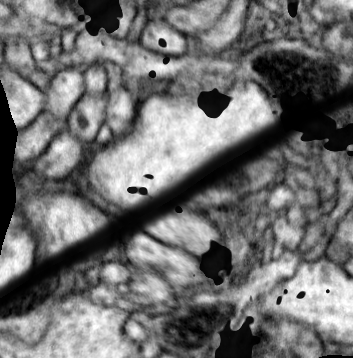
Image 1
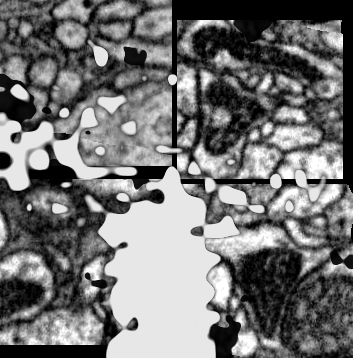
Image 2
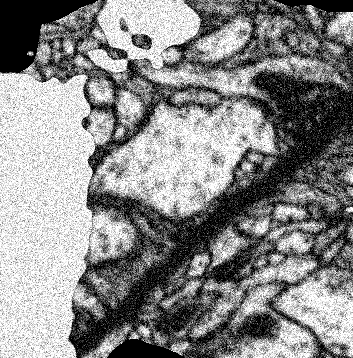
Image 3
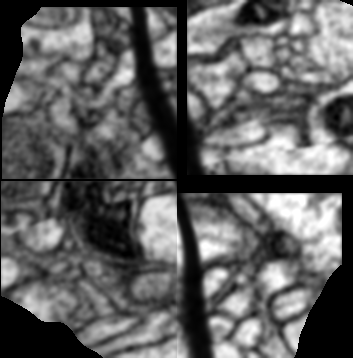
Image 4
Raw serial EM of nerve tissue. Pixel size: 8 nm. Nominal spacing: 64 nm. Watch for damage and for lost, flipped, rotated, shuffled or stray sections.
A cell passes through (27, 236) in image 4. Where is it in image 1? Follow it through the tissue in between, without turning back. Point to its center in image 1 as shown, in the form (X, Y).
(339, 42)

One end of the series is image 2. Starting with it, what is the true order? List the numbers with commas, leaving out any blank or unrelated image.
2, 3, 1, 4

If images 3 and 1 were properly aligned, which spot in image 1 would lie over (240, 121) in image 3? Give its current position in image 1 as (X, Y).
(251, 108)

